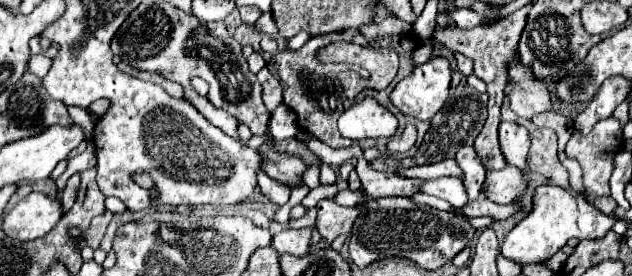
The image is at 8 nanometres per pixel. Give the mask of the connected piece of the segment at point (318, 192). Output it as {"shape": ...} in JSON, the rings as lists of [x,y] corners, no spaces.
{"shape":[[[317,186],[315,190],[311,190],[307,194],[307,198],[303,200],[303,206],[309,208],[311,206],[311,200],[325,200],[325,198],[335,198],[339,192],[337,186]]]}

